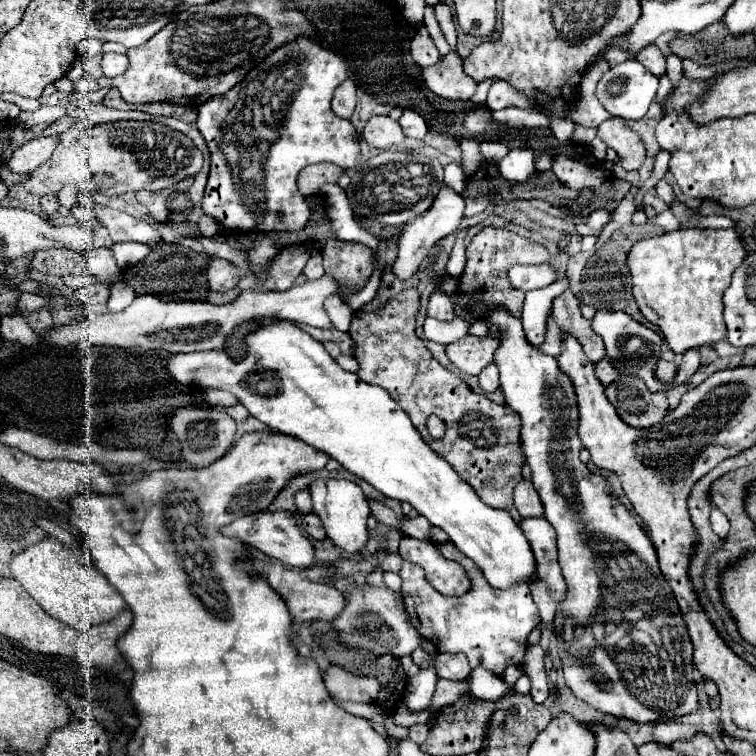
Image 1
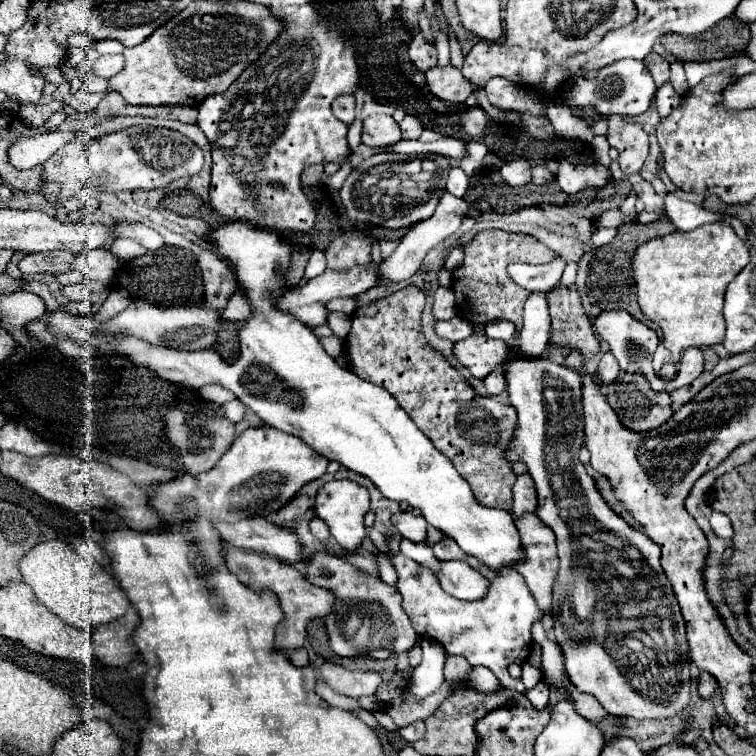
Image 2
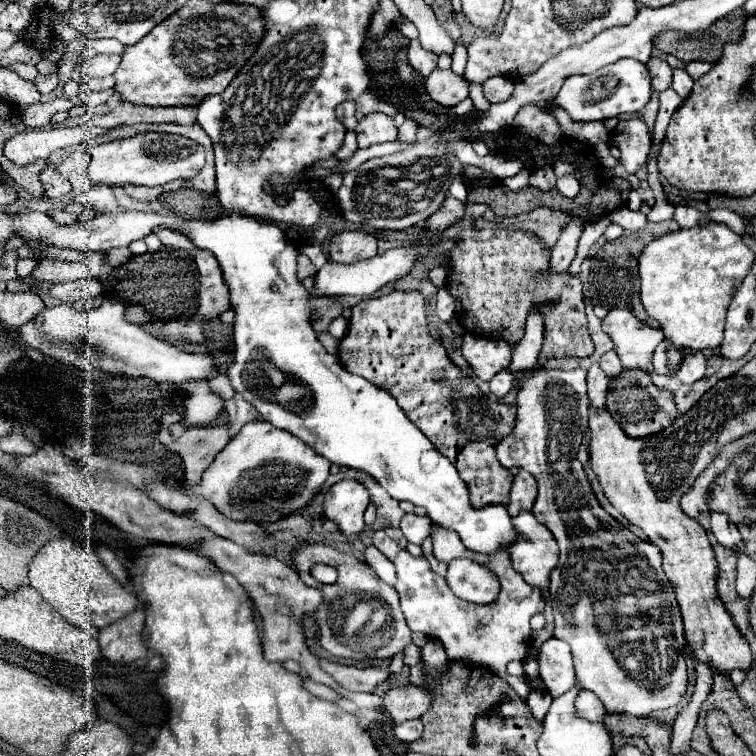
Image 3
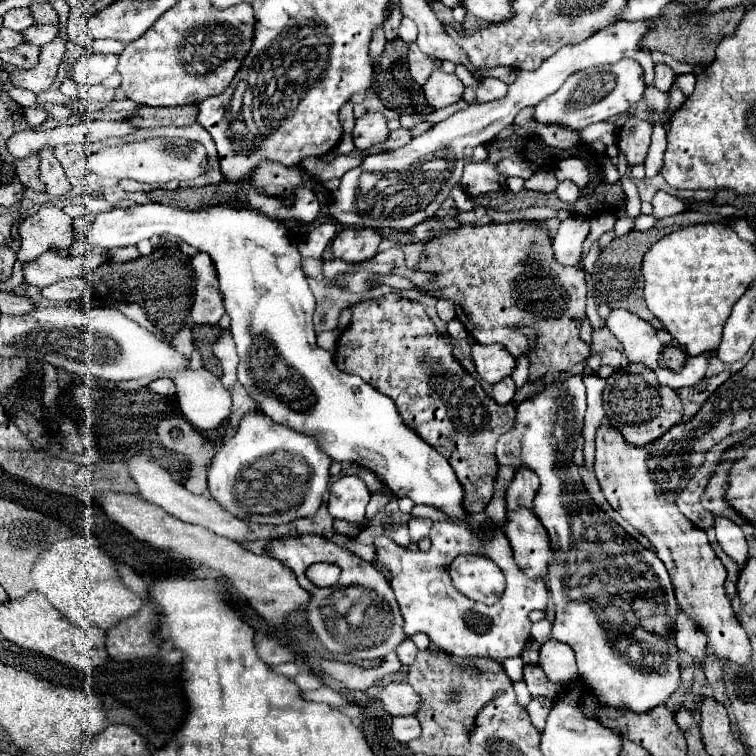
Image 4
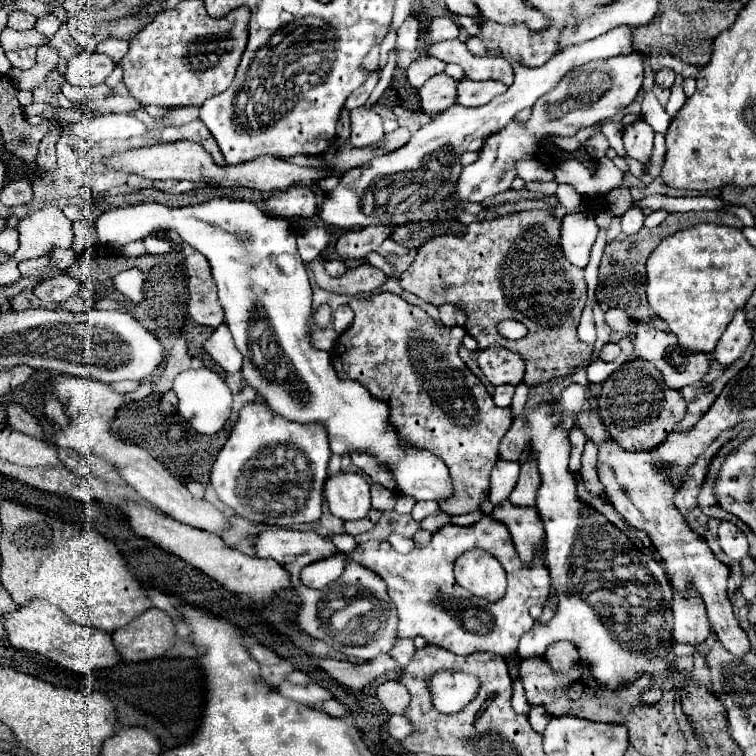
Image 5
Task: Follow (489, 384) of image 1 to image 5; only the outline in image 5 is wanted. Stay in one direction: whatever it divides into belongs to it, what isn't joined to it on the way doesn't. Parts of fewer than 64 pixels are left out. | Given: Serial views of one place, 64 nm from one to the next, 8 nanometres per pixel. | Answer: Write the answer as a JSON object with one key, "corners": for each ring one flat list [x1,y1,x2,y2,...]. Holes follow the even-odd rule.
{"corners":[[502,384,502,386,498,386,496,392,494,392,494,404,500,406,500,408,506,408,506,406,510,406,512,396,514,396,514,386]]}

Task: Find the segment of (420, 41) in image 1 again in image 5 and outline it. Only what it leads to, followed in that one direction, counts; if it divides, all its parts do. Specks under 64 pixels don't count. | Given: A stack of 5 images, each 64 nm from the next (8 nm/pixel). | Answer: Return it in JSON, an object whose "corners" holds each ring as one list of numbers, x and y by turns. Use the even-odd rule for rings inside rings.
{"corners":[[422,56,408,68,408,82,412,88,420,88,428,78,442,74,446,70,446,62,434,56]]}

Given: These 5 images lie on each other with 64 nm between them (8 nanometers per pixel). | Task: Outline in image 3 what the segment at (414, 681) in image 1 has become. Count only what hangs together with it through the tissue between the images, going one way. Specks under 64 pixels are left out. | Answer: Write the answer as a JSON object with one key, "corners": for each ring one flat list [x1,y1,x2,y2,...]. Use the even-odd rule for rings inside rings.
{"corners":[[428,640,428,644,422,648,422,660,424,664,434,666,434,668,444,668,444,664,448,662,448,656,444,652,444,646,440,646,436,640]]}

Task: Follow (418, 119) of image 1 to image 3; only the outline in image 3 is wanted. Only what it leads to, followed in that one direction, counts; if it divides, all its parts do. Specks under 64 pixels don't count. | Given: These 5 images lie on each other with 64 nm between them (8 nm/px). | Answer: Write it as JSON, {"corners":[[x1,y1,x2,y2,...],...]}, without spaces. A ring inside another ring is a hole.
{"corners":[[410,118,398,128,398,142,416,142,416,130,418,130,418,124,412,122]]}

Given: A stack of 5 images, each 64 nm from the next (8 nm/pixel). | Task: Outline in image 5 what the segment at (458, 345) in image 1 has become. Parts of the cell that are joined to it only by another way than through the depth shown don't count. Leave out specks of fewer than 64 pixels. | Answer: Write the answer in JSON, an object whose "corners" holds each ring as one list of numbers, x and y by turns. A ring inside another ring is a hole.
{"corners":[[492,346,488,350,478,352,478,364,492,386,518,386,520,382,524,382,524,358,502,346]]}

